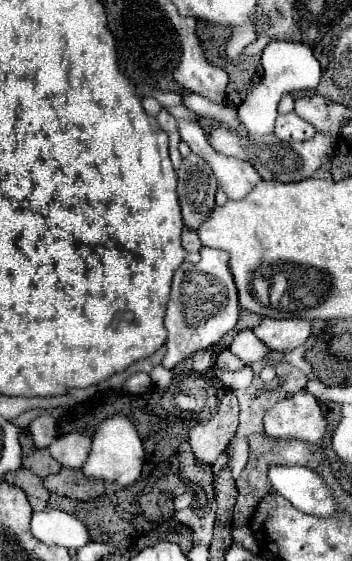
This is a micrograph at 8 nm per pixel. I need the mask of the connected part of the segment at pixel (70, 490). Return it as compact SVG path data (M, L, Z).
M62 468L58 474L50 474L44 478L44 486L50 492L56 492L60 496L76 498L76 500L90 500L100 494L104 494L104 482L86 478L80 470L74 468Z

